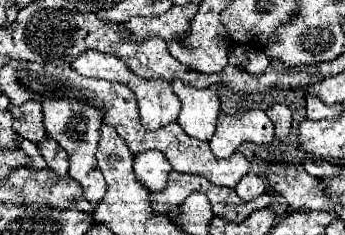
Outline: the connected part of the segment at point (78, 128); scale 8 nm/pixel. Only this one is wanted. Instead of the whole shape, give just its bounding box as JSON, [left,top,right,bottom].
[42,98,106,202]

